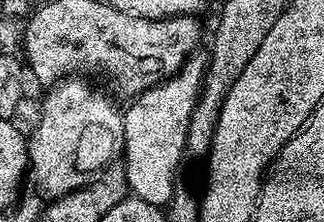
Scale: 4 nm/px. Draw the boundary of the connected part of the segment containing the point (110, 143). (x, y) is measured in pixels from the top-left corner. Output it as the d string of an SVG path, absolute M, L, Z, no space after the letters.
M65 77L49 86L44 95L44 108L40 111L40 120L32 131L32 136L27 136L28 144L28 169L30 183L36 186L40 195L45 195L45 200L61 199L83 187L89 178L97 171L104 170L109 163L113 162L124 150L124 114L119 107L116 108L117 100L111 94L99 91L95 82L84 77Z

